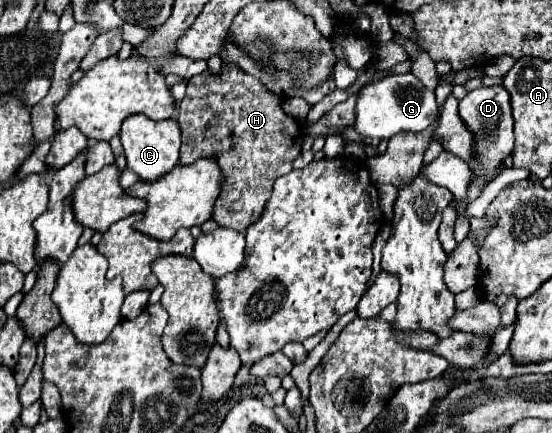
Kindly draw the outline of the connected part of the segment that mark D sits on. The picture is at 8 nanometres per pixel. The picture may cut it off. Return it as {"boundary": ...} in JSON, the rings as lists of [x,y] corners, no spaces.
{"boundary":[[[483,86],[473,92],[469,92],[459,102],[459,116],[467,130],[473,134],[473,154],[475,154],[475,168],[473,178],[485,176],[485,180],[493,180],[497,176],[497,170],[505,164],[505,158],[511,156],[515,148],[513,138],[513,116],[509,110],[509,94],[505,94],[503,86]]]}

